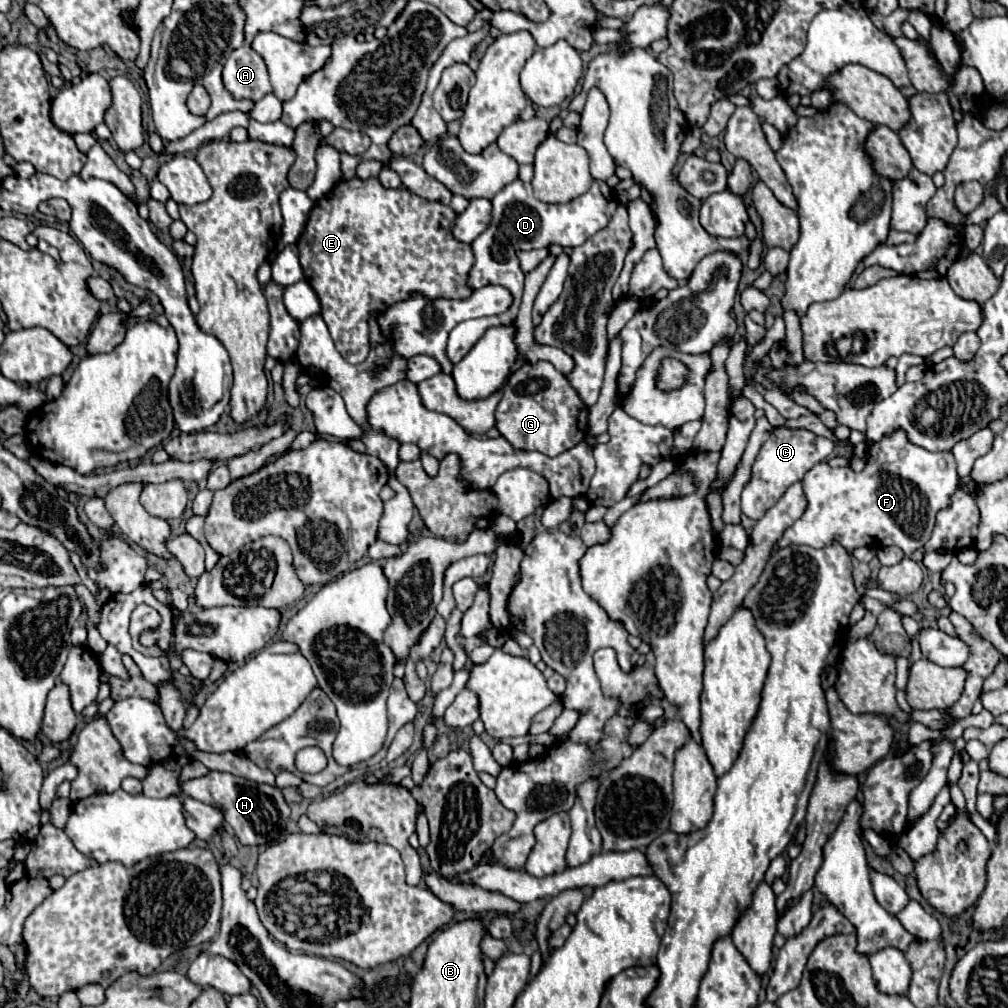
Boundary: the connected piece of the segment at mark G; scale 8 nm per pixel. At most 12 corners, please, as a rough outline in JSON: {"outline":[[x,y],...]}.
{"outline":[[550,362],[510,374],[496,428],[558,456],[584,440],[588,408]]}

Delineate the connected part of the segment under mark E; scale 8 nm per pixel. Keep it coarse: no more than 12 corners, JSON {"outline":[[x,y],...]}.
{"outline":[[350,178],[298,240],[336,350],[372,310],[468,298],[456,212]]}

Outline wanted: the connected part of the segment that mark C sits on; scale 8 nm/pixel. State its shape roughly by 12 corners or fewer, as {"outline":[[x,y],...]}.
{"outline":[[774,428],[742,512],[760,520],[788,486],[830,456],[810,430]]}

